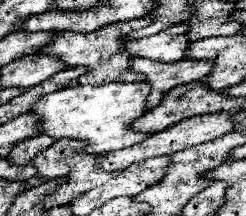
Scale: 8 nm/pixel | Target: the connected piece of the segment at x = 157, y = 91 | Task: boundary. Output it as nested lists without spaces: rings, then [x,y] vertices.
[[[133,58],[131,70],[147,76],[145,82],[151,84],[147,108],[153,110],[157,104],[161,104],[163,96],[171,88],[205,78],[213,70],[213,64],[209,64],[209,60],[189,60],[189,58],[179,62],[169,62],[169,64],[159,60],[149,60],[149,58]]]

